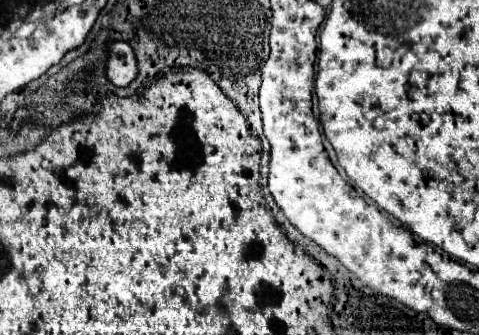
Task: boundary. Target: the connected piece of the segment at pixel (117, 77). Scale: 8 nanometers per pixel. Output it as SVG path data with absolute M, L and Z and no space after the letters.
M110 42L108 44L108 60L106 60L106 76L108 80L118 86L124 88L128 86L134 78L136 78L136 58L134 52L130 48L130 44L126 42Z

